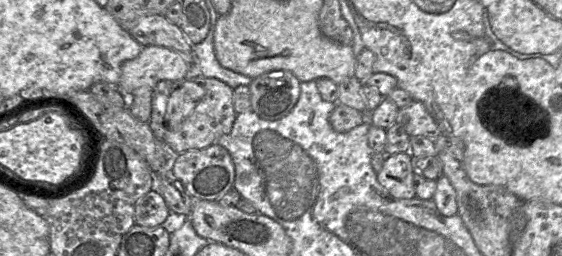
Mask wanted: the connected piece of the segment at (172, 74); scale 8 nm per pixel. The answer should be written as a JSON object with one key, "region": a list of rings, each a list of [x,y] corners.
{"region":[[[145,46],[135,59],[122,64],[118,89],[122,96],[129,95],[143,86],[148,86],[154,90],[160,81],[181,81],[188,73],[189,64],[179,52],[161,46]]]}

